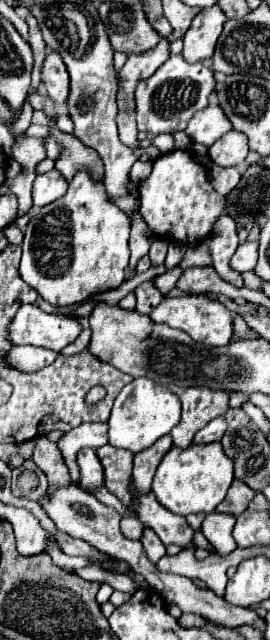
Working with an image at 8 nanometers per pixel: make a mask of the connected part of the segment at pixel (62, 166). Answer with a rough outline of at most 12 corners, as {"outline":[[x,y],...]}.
{"outline":[[51,128],[61,146],[55,168],[67,180],[77,170],[103,178],[99,154],[83,146],[75,134]]}

